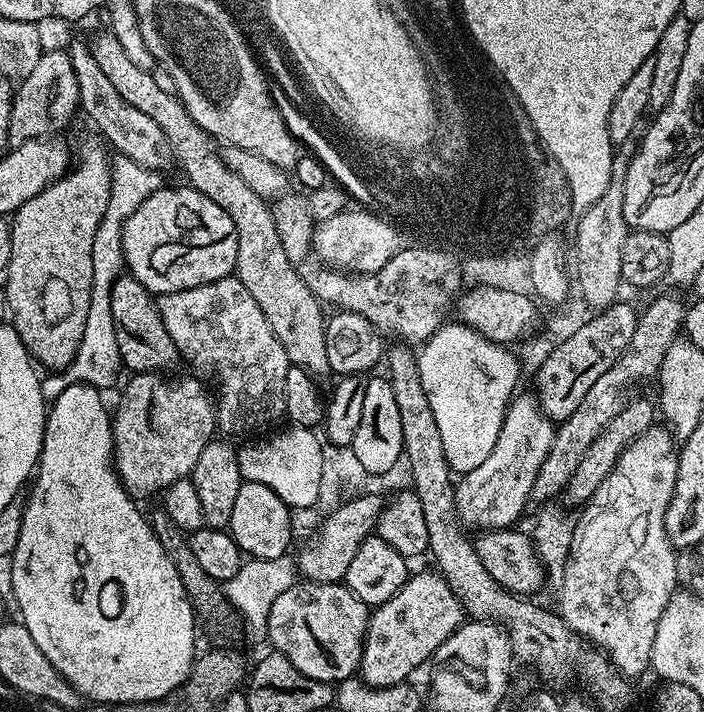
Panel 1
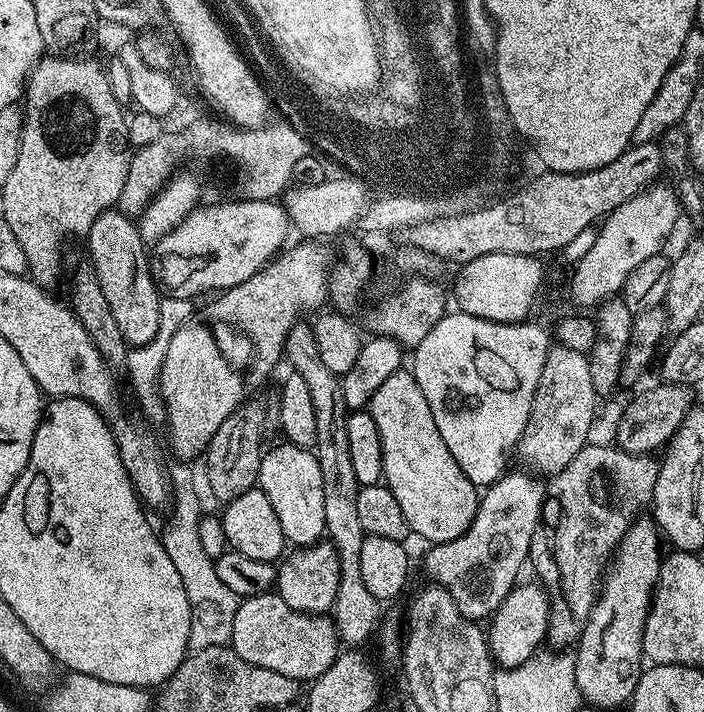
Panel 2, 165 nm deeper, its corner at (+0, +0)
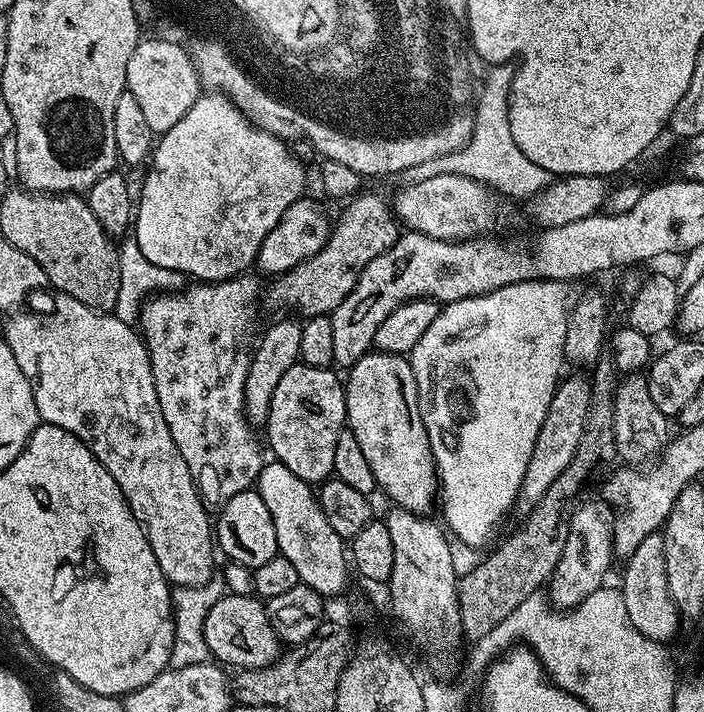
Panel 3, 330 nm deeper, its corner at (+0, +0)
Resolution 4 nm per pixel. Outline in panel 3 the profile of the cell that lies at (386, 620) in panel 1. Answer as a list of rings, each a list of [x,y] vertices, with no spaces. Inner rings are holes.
[[[565,375],[556,385],[556,393],[546,410],[546,418],[542,422],[542,430],[538,430],[538,438],[534,442],[534,454],[530,456],[530,466],[526,468],[526,478],[520,487],[519,507],[524,510],[535,508],[536,503],[554,486],[554,478],[570,466],[570,458],[574,458],[574,450],[578,450],[578,442],[582,442],[582,434],[586,430],[586,418],[590,410],[590,394],[592,381],[580,376]]]

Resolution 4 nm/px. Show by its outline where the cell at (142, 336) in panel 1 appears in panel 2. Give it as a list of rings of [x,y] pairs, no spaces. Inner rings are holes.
[[[119,210],[98,214],[94,226],[90,226],[86,243],[88,243],[88,256],[92,259],[91,270],[98,278],[98,284],[102,286],[102,294],[106,294],[106,303],[110,305],[110,310],[118,322],[118,330],[122,330],[122,338],[126,338],[129,346],[150,342],[158,333],[159,306],[162,296],[158,291],[158,281],[152,275],[149,245],[144,243],[142,234],[137,228],[137,221]]]

